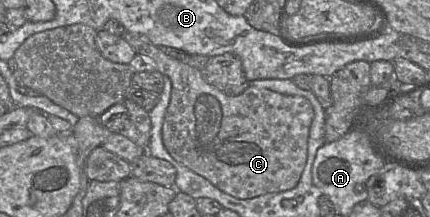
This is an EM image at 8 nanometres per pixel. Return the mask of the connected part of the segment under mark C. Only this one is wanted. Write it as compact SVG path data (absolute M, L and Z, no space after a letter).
M126 30L122 34L122 38L133 47L136 54L151 58L156 64L156 70L161 74L168 76L172 82L170 103L166 110L162 125L162 140L168 153L179 164L201 175L224 193L227 193L228 195L238 199L250 199L267 193L288 191L297 186L306 166L309 132L315 116L314 108L308 99L298 95L284 95L269 89L256 88L251 86L246 88L242 93L238 95L229 96L216 89L214 86L210 85L205 80L202 72L199 69L187 64L186 62L174 59L165 54L158 46L154 45L146 35Z

